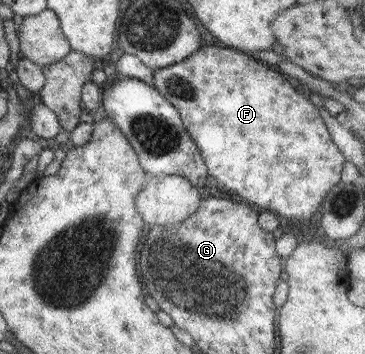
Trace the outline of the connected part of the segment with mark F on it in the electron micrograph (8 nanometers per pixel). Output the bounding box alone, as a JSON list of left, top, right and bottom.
[152,46,345,224]

